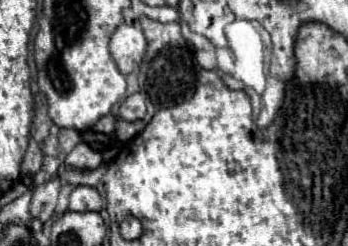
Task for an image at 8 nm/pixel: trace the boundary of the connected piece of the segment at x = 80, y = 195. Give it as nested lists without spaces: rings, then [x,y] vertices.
[[[76,187],[70,193],[70,211],[100,211],[102,199],[94,187]]]

